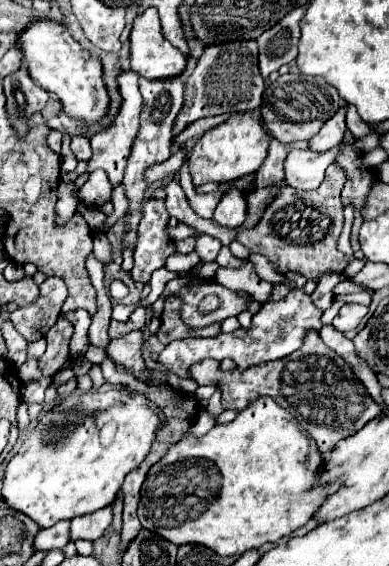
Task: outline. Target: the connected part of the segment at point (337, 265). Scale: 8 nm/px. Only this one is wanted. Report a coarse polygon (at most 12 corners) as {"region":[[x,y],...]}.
{"region":[[343,172],[281,188],[237,242],[281,274],[343,272]]}

